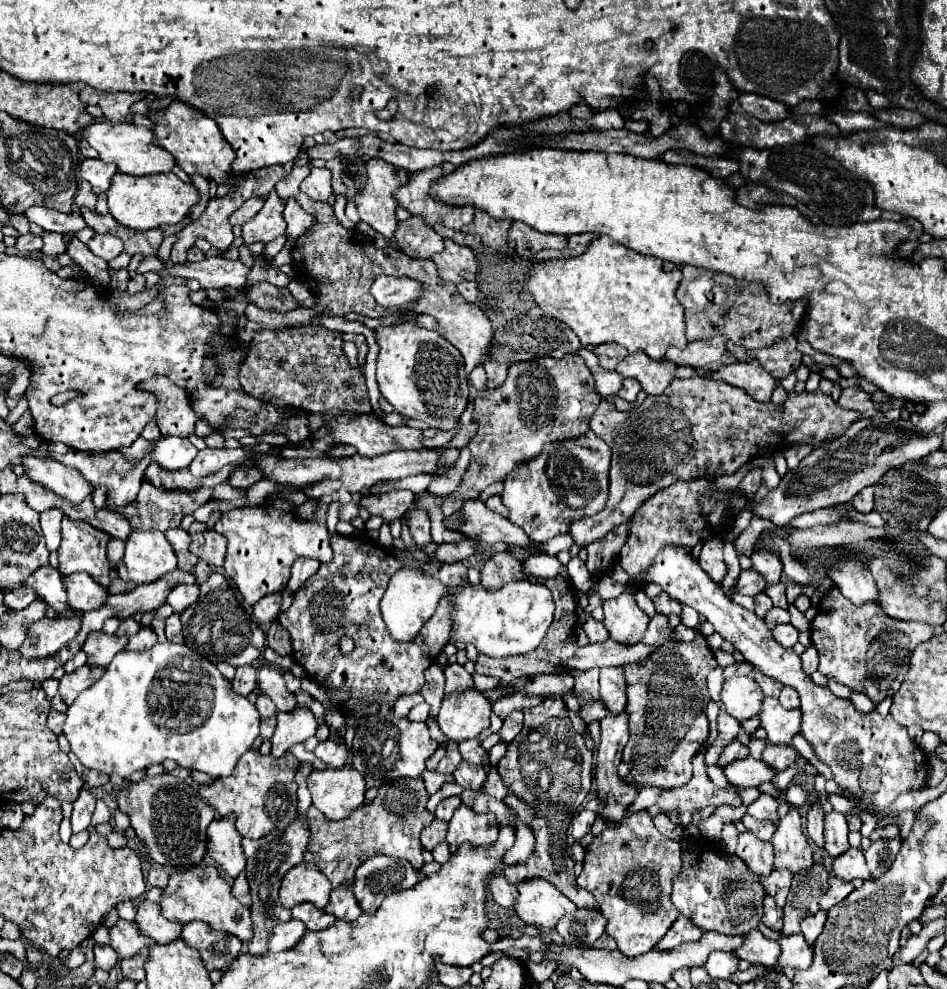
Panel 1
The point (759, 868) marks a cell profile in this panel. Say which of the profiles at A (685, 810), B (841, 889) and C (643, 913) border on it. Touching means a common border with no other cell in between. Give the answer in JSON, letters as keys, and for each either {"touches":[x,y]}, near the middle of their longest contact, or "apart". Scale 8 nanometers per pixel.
{"A":"apart","B":"apart","C":"apart"}

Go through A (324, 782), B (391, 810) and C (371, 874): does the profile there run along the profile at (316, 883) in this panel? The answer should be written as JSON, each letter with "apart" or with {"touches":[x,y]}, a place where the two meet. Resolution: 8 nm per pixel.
{"A":"apart","B":{"touches":[319,871]},"C":"apart"}

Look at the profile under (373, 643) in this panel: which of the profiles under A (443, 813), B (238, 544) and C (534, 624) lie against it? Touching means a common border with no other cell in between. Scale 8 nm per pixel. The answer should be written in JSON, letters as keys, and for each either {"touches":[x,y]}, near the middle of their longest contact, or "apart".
{"A":"apart","B":{"touches":[332,551]},"C":{"touches":[450,618]}}

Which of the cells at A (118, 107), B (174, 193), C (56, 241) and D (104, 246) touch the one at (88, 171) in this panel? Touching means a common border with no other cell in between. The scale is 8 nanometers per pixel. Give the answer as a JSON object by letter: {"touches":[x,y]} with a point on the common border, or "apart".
{"A":"apart","B":{"touches":[111,180]},"C":"apart","D":"apart"}

